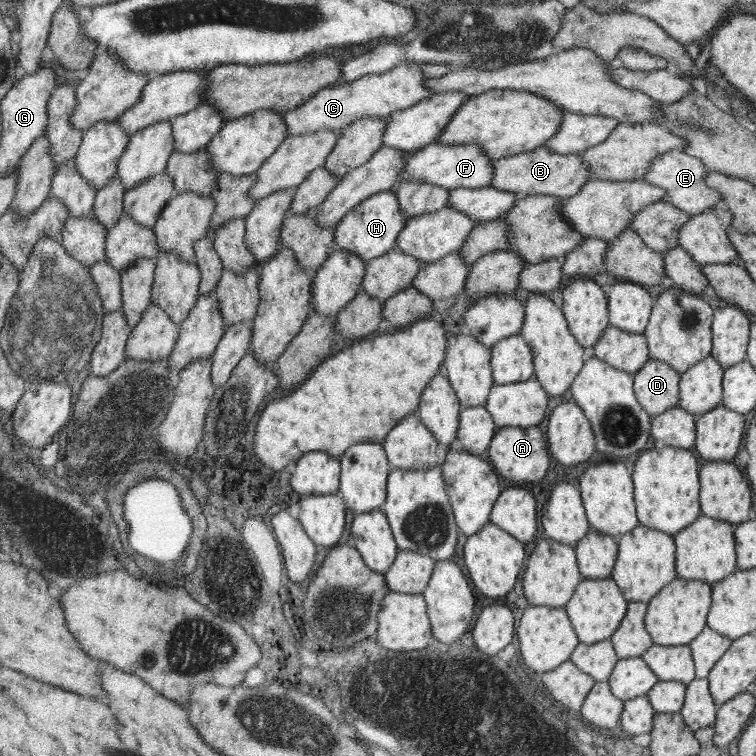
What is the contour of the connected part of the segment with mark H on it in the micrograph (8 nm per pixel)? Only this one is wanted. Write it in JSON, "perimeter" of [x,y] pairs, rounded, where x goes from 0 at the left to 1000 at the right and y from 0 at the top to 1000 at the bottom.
{"perimeter":[[[507,253],[471,271],[443,302],[443,323],[446,328],[463,332],[476,339],[481,347],[505,340],[507,336],[524,328],[528,310],[542,291],[528,271],[528,261],[521,253]]]}

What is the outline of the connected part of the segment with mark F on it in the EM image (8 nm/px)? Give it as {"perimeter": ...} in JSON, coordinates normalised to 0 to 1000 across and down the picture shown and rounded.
{"perimeter":[[[577,190],[563,193],[560,197],[553,197],[550,201],[542,201],[538,208],[538,217],[534,221],[534,228],[530,230],[530,238],[525,241],[524,247],[532,239],[558,239],[561,243],[571,242],[577,246],[583,246],[595,250],[635,250],[649,246],[649,238],[655,233],[652,224],[653,210],[649,210],[635,193],[587,193],[587,190]]]}

